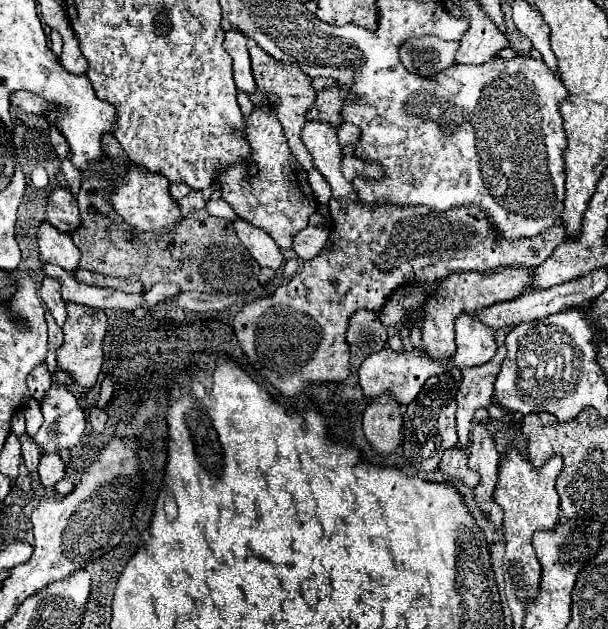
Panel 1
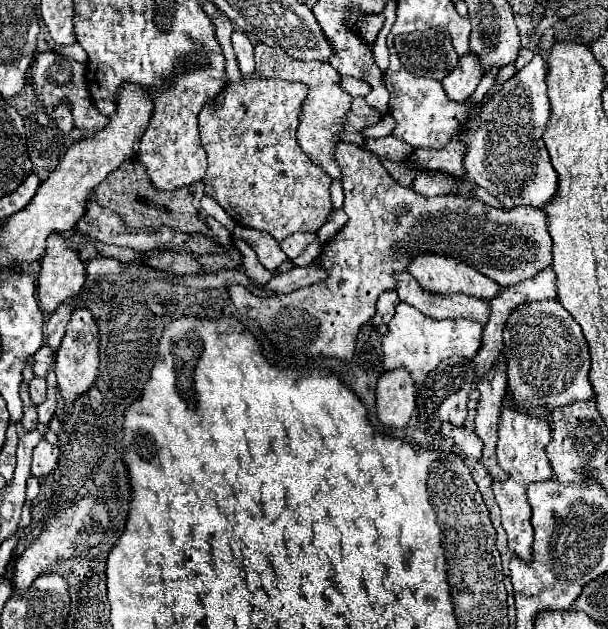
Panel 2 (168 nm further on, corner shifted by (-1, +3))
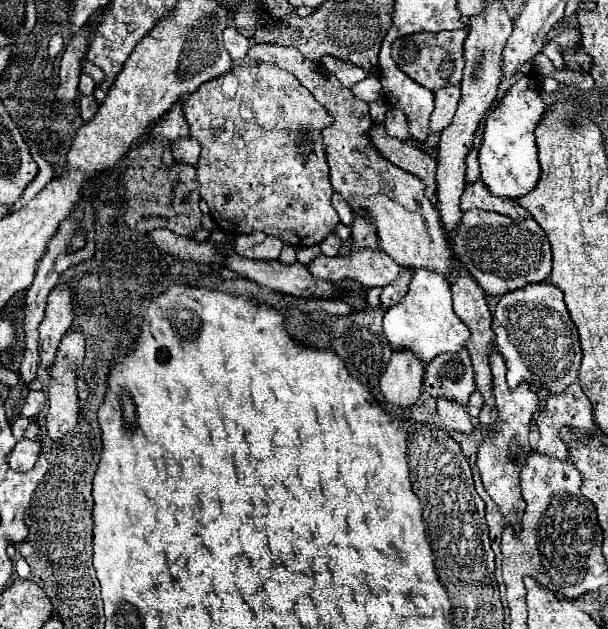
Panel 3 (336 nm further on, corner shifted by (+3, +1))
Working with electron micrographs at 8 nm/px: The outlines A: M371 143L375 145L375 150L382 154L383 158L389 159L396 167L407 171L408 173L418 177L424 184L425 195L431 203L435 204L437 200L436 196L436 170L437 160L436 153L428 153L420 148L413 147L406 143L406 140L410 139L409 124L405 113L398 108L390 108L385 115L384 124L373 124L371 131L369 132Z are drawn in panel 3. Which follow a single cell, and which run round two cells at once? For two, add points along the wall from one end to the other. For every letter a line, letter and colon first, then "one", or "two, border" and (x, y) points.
A: two, border (383, 124), (384, 129), (390, 135), (405, 142)

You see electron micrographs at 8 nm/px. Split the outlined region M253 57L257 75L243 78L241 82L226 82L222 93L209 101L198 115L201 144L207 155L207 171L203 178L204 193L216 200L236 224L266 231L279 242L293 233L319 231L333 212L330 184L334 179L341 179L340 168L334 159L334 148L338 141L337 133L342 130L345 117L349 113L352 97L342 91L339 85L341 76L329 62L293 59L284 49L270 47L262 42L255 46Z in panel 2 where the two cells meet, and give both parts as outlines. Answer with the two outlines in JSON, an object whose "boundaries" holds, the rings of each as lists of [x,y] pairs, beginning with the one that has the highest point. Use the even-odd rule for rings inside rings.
{"boundaries":[[[[260,42],[254,49],[256,74],[267,78],[278,78],[283,81],[298,82],[308,86],[308,94],[301,106],[301,116],[297,127],[297,142],[303,153],[327,173],[330,178],[341,179],[341,171],[334,159],[337,133],[342,130],[343,122],[352,103],[351,95],[347,95],[340,87],[340,74],[329,62],[318,60],[293,59],[284,49],[270,47]]],[[[259,75],[241,82],[226,82],[222,93],[209,101],[198,115],[201,144],[207,155],[204,193],[216,200],[236,224],[266,231],[282,241],[297,232],[316,232],[333,212],[330,196],[332,178],[303,153],[297,142],[301,106],[308,86]]]]}

